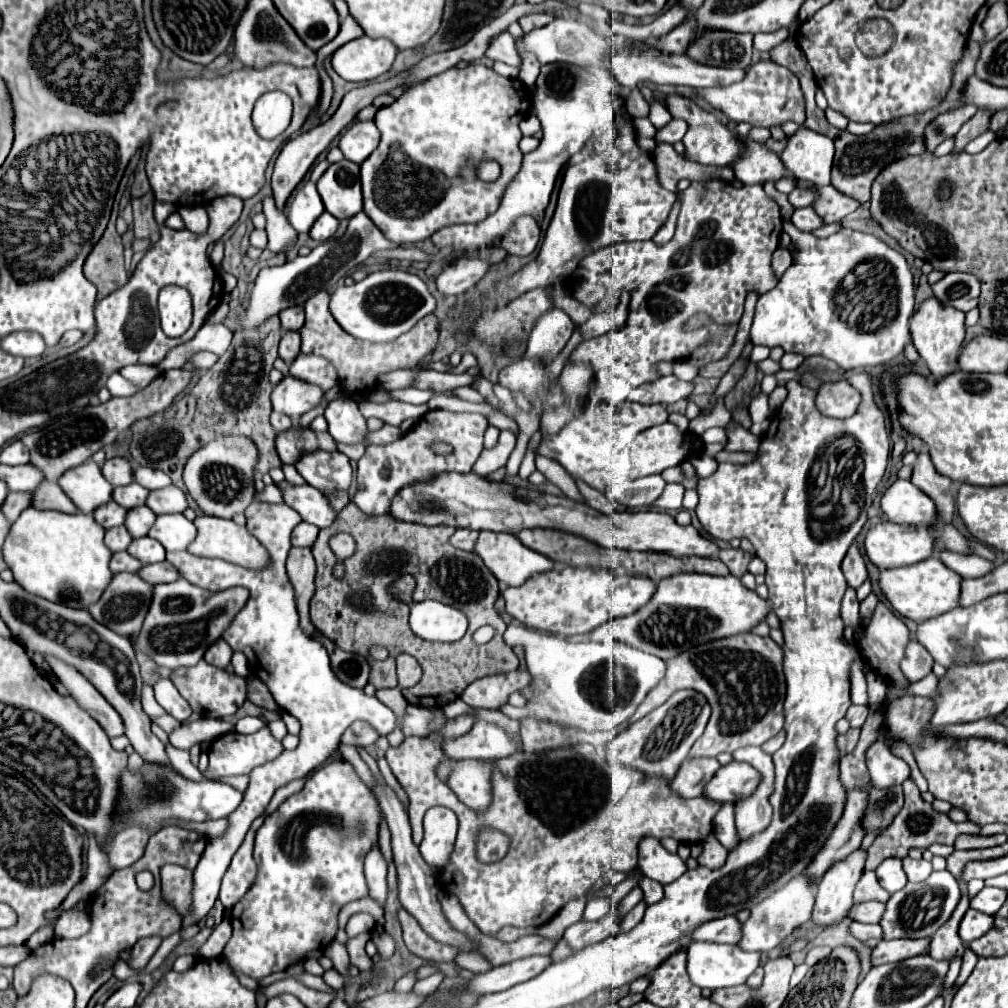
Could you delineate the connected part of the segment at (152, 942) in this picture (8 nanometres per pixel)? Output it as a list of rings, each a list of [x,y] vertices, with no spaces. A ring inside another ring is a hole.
[[[142,938],[142,940],[138,940],[134,946],[132,946],[132,950],[130,950],[130,960],[128,960],[128,966],[132,968],[132,970],[142,970],[146,964],[148,964],[148,960],[152,958],[152,954],[156,952],[156,948],[160,946],[160,942],[162,940],[158,940],[158,938]]]

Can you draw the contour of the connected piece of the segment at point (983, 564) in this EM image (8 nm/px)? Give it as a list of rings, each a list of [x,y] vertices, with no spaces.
[[[940,552],[940,560],[954,572],[958,572],[962,578],[978,578],[984,574],[990,574],[994,570],[994,564],[980,558],[980,556],[962,556],[954,552]]]

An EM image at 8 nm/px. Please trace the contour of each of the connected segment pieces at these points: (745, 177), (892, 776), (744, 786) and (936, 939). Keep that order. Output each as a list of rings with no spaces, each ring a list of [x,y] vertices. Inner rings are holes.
[[[736,134],[736,138],[740,140],[740,156],[738,160],[732,164],[732,170],[736,174],[736,178],[744,184],[764,184],[764,182],[776,182],[782,178],[782,172],[786,172],[782,160],[772,152],[768,150],[764,144],[758,144],[750,138],[742,138]]]
[[[874,742],[866,750],[866,764],[874,788],[890,788],[910,778],[910,766],[902,758],[894,756],[886,742]]]
[[[730,762],[720,766],[720,770],[704,784],[702,796],[714,802],[736,802],[744,796],[750,796],[758,786],[758,772],[750,768],[750,764]]]
[[[960,884],[960,890],[962,890],[962,898],[960,898],[956,910],[952,912],[950,920],[944,926],[940,926],[938,932],[930,940],[928,954],[934,960],[948,960],[950,962],[956,956],[960,956],[960,958],[964,956],[964,944],[958,938],[958,924],[960,924],[964,912],[968,910],[968,886]]]

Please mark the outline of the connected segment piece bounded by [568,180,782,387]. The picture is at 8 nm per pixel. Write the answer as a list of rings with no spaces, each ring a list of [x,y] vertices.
[[[702,180],[702,182],[692,182],[684,192],[682,192],[682,208],[680,208],[680,216],[678,216],[678,228],[676,228],[676,234],[674,238],[664,244],[664,246],[656,246],[654,242],[620,242],[616,244],[616,262],[626,268],[626,274],[624,274],[624,290],[630,292],[632,300],[630,300],[630,306],[628,306],[628,318],[626,318],[626,324],[620,328],[620,330],[614,330],[614,332],[608,332],[604,336],[598,336],[598,338],[592,338],[592,340],[586,340],[586,342],[580,342],[574,352],[568,356],[568,364],[588,364],[595,373],[601,372],[606,375],[620,375],[624,376],[628,382],[638,387],[645,383],[651,383],[656,381],[662,374],[656,370],[656,364],[658,362],[680,362],[680,360],[688,360],[692,356],[692,350],[700,348],[702,344],[706,344],[706,340],[710,340],[710,332],[706,328],[700,328],[696,332],[684,332],[684,322],[694,314],[694,312],[706,312],[712,316],[712,320],[716,324],[738,324],[742,312],[744,312],[744,303],[746,296],[750,292],[756,292],[756,294],[764,294],[766,290],[772,290],[776,284],[778,284],[778,278],[772,270],[772,254],[774,250],[778,248],[778,238],[780,238],[780,232],[782,232],[782,216],[780,216],[780,206],[770,198],[766,196],[766,192],[762,190],[762,186],[742,186],[742,188],[734,188],[732,184],[724,182],[724,180]]]

